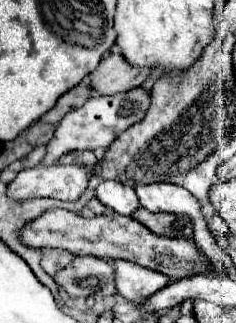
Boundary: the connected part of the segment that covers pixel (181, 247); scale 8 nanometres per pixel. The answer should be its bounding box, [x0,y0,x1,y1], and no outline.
[18,210,216,280]

